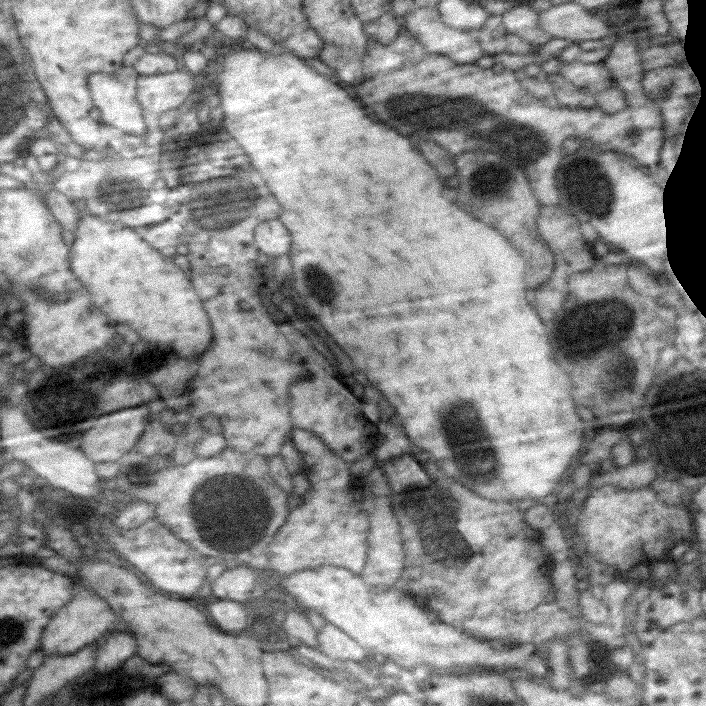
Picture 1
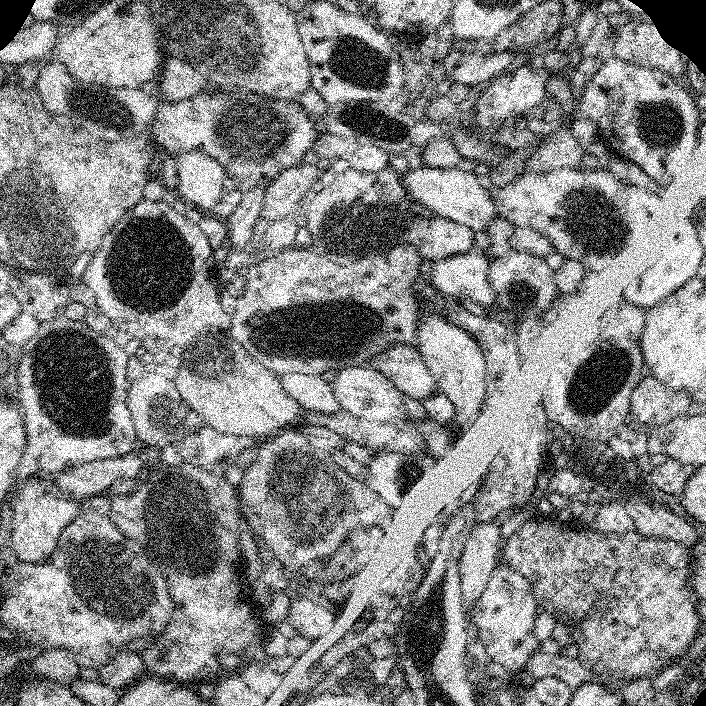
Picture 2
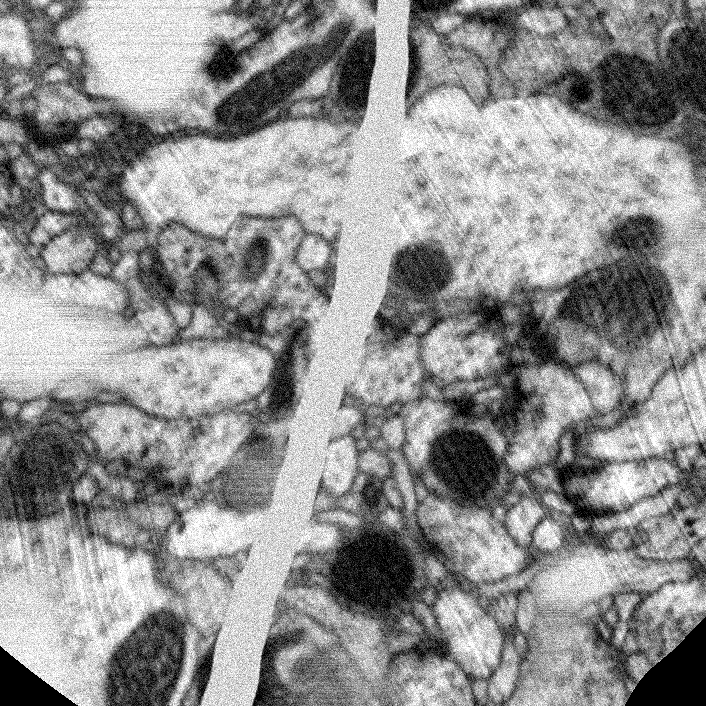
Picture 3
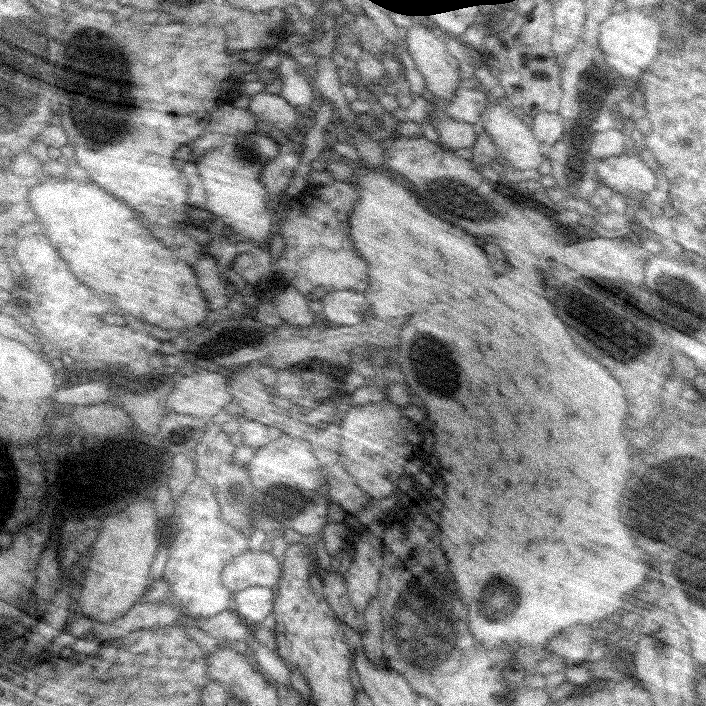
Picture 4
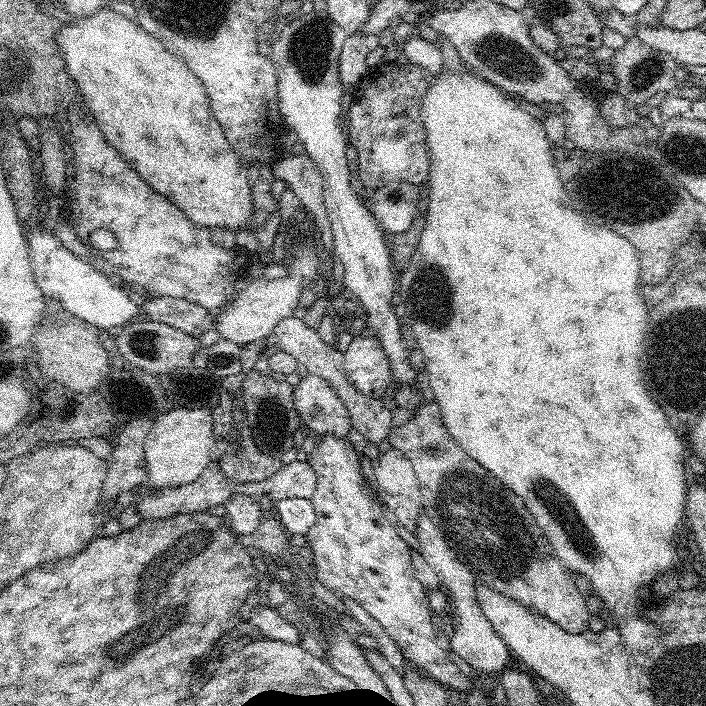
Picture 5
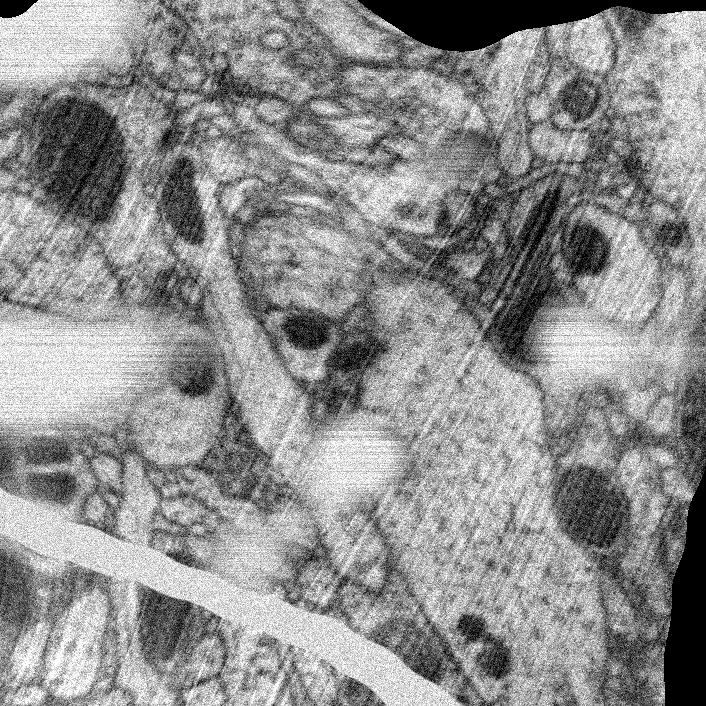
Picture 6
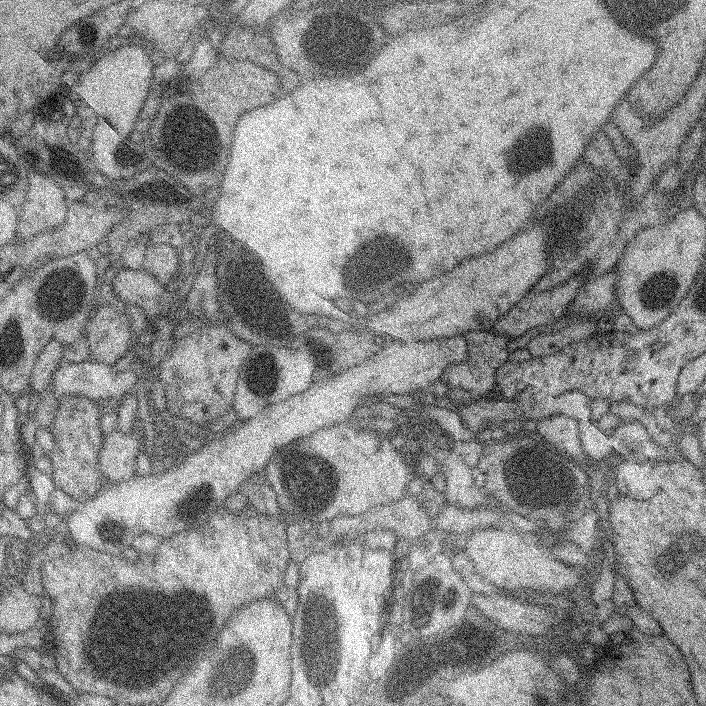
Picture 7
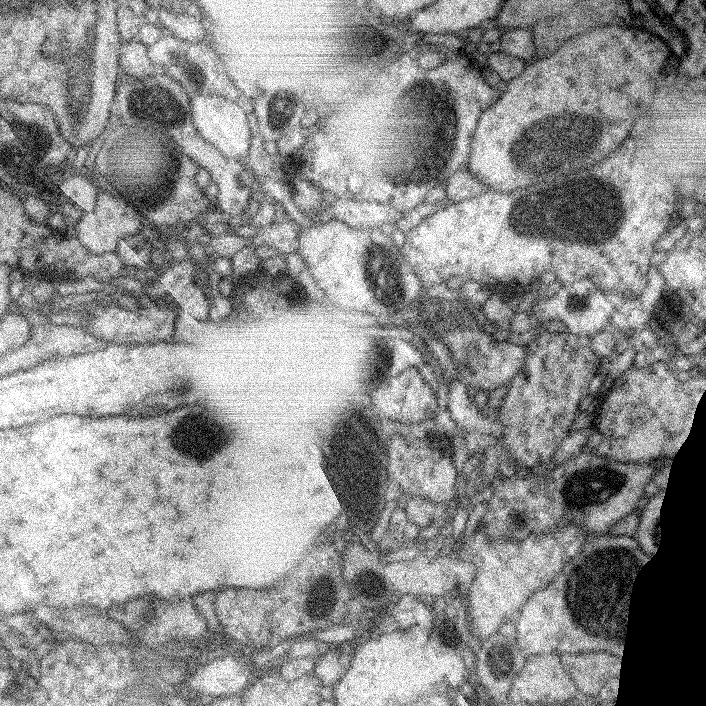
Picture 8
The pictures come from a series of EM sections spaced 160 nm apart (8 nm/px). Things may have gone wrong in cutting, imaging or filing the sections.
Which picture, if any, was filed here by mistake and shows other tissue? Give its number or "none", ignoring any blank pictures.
2

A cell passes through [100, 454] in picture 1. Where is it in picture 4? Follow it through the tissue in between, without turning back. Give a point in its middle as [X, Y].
[201, 395]

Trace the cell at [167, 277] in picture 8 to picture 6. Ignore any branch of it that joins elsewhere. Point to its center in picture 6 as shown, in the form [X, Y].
[289, 519]

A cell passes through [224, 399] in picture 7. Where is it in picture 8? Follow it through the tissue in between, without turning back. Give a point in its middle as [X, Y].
[406, 399]

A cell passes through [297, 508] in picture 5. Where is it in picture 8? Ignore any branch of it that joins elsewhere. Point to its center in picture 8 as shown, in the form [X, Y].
[98, 231]

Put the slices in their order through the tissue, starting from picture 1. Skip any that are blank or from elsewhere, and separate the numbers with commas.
1, 3, 4, 5, 6, 7, 8

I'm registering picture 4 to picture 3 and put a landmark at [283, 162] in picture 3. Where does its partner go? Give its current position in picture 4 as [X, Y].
[443, 261]

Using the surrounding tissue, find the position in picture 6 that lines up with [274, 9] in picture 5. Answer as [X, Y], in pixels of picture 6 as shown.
[150, 157]

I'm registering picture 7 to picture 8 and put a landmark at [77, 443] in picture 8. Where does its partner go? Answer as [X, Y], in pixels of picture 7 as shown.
[499, 199]

